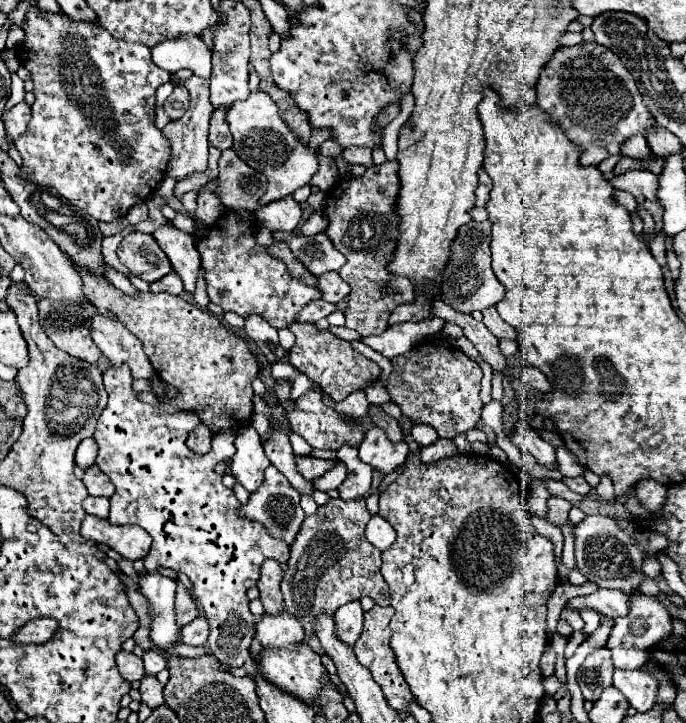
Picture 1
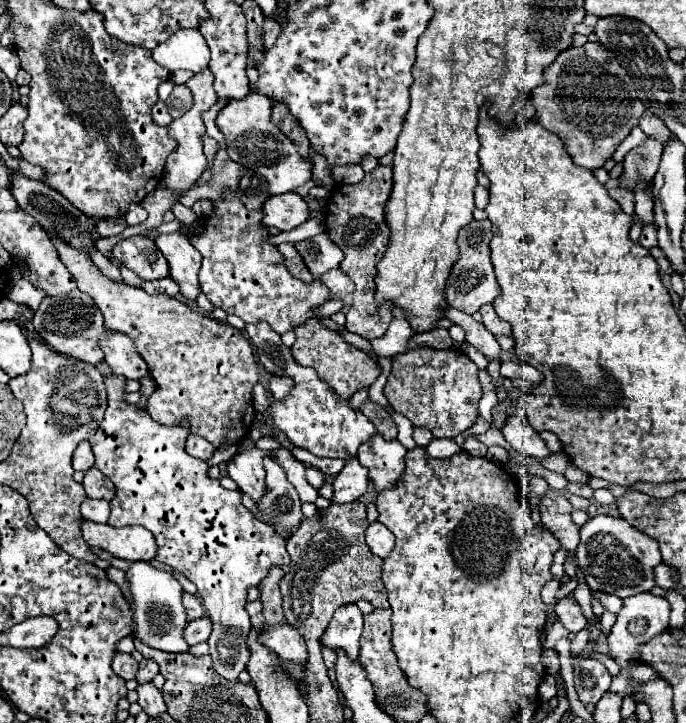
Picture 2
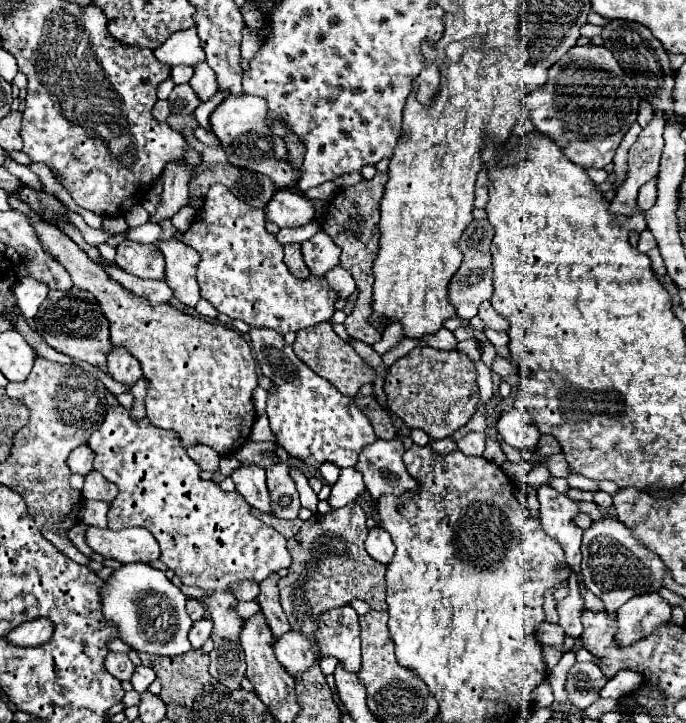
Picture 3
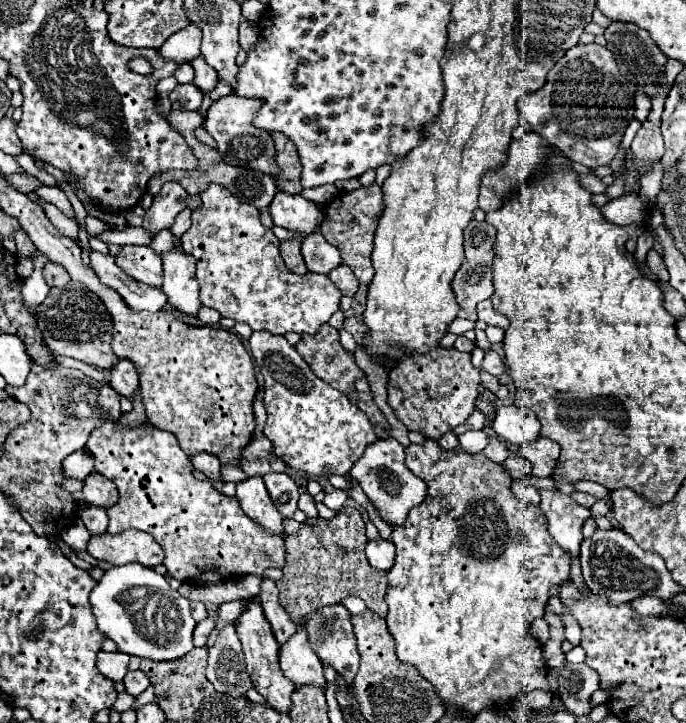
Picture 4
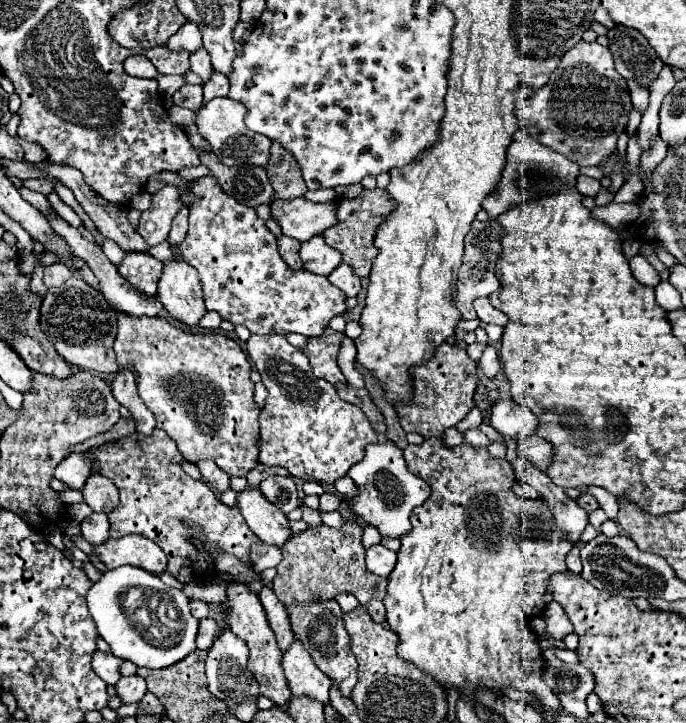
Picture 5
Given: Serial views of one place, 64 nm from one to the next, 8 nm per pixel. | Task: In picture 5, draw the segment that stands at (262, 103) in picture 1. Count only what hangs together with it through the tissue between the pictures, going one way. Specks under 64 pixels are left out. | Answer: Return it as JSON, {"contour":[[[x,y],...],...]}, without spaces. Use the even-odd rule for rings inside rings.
{"contour":[[[216,98],[204,104],[196,112],[196,126],[200,134],[210,142],[212,152],[224,162],[224,164],[250,164],[250,166],[268,166],[270,156],[270,140],[264,134],[252,132],[244,124],[244,116],[248,114],[248,108],[232,98]]]}

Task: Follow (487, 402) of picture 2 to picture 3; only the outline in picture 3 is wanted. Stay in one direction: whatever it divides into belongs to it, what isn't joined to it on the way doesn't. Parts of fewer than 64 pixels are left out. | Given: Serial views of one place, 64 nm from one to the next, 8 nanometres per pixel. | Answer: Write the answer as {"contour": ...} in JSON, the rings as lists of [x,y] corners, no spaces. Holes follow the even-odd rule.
{"contour":[[[480,360],[476,362],[478,368],[478,388],[480,388],[480,412],[484,412],[486,402],[490,402],[494,398],[494,386],[492,386],[492,370]]]}

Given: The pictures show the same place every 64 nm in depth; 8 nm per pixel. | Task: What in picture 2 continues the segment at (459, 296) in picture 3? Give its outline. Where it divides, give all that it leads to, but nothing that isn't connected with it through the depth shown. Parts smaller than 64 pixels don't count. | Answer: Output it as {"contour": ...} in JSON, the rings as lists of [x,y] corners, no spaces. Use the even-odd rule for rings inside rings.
{"contour":[[[472,220],[466,224],[458,234],[458,248],[460,258],[450,270],[450,278],[446,284],[446,302],[452,308],[458,308],[466,314],[474,314],[484,304],[492,304],[496,300],[496,294],[500,294],[500,286],[496,284],[494,270],[490,264],[490,220]]]}

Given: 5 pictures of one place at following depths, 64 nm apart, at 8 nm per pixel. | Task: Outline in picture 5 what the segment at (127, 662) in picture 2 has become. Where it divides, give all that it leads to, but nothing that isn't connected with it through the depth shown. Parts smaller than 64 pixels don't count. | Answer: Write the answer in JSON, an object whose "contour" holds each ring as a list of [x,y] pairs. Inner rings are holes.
{"contour":[[[96,650],[92,656],[92,668],[94,672],[110,686],[116,684],[116,680],[122,678],[120,674],[120,666],[124,664],[124,660],[120,660],[118,656],[112,656],[110,652],[100,652]]]}

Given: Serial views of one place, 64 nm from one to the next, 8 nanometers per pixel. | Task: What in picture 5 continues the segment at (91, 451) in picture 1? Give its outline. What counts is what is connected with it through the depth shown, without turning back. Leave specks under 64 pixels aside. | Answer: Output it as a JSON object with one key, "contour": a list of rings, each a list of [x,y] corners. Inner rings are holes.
{"contour":[[[74,452],[70,456],[66,456],[58,468],[56,468],[56,478],[66,482],[72,490],[82,490],[86,478],[92,474],[90,470],[90,460],[86,458],[84,452]]]}

